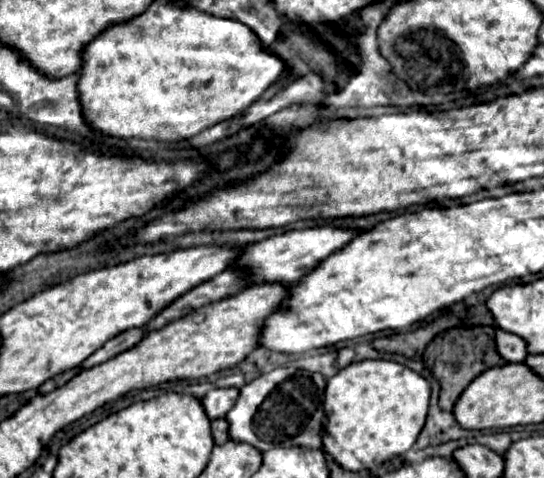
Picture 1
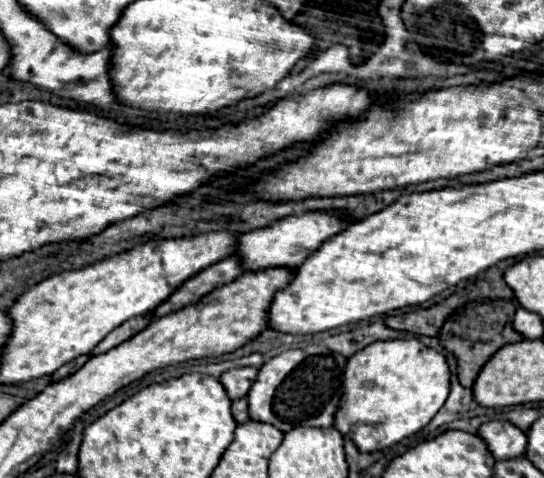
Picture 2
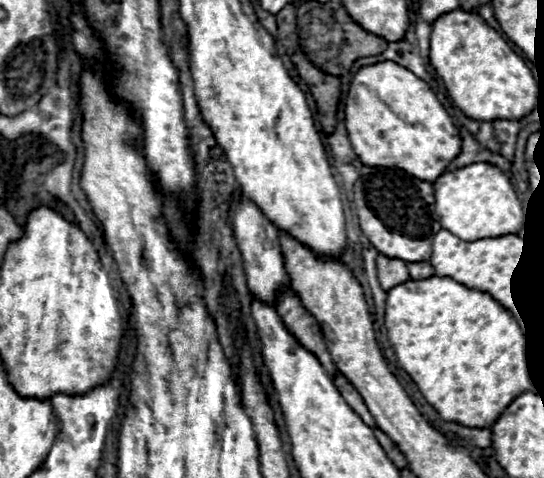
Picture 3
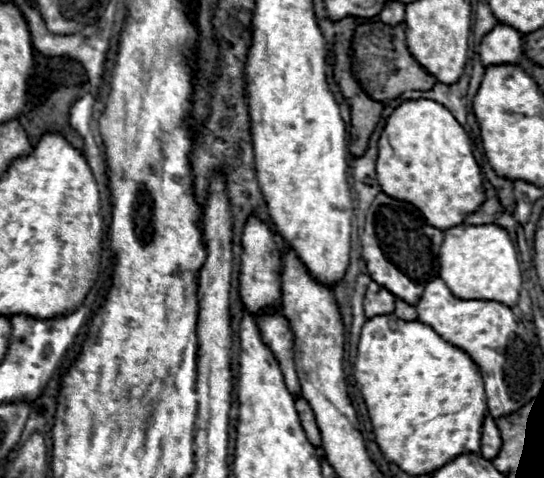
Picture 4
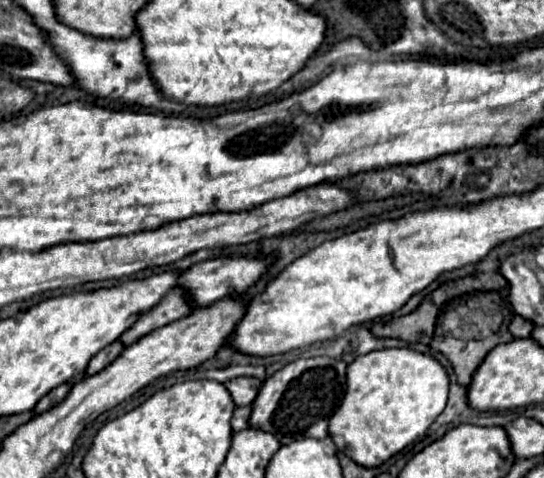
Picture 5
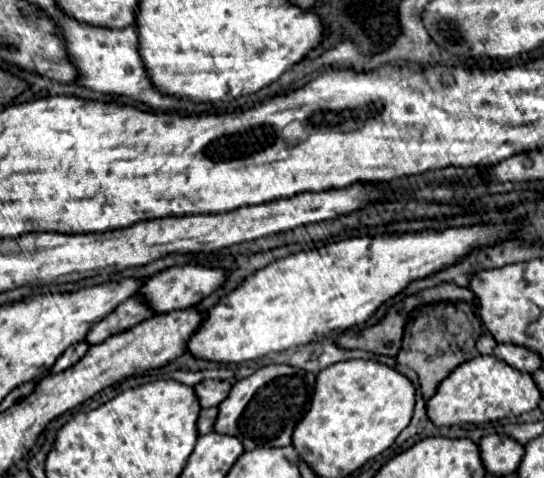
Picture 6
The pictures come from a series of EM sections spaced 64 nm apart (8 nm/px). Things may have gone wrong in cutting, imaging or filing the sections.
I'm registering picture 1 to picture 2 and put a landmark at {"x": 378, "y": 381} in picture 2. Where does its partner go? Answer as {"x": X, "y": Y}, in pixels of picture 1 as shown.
{"x": 355, "y": 404}

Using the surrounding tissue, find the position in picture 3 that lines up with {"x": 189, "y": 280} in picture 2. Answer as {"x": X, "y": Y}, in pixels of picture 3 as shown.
{"x": 290, "y": 322}

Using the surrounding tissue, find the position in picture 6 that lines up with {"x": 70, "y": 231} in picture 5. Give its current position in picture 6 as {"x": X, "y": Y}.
{"x": 49, "y": 224}

